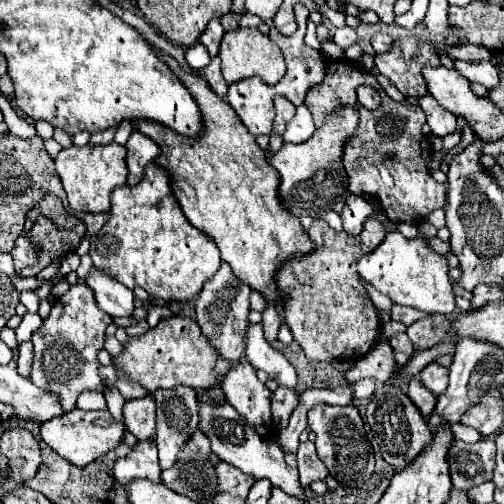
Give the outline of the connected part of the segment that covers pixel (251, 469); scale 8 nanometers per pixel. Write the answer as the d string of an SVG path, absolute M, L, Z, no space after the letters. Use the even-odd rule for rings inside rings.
M230 403L222 405L200 405L200 429L208 435L212 443L212 451L218 459L238 467L242 473L252 475L254 479L270 479L274 487L280 487L284 493L304 499L302 485L298 481L298 469L292 469L284 461L284 453L276 443L268 443L262 439L236 411ZM224 429L224 435L222 435Z

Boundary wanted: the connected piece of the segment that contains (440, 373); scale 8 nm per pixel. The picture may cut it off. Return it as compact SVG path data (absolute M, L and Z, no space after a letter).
M430 363L428 367L424 367L424 371L420 371L420 381L426 389L440 395L448 387L448 369L438 363Z

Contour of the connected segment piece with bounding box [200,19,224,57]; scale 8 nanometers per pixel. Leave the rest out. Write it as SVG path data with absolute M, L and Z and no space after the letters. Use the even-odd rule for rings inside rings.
M212 19L212 23L208 23L208 31L204 31L204 35L200 35L200 43L204 43L210 51L210 55L218 55L218 47L222 41L224 29L220 25L220 19Z

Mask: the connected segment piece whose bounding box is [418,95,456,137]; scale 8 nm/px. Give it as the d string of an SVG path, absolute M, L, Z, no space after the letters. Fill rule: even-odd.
M424 95L418 99L418 107L426 113L426 123L430 125L432 133L444 137L456 131L456 115L444 109L432 95Z

